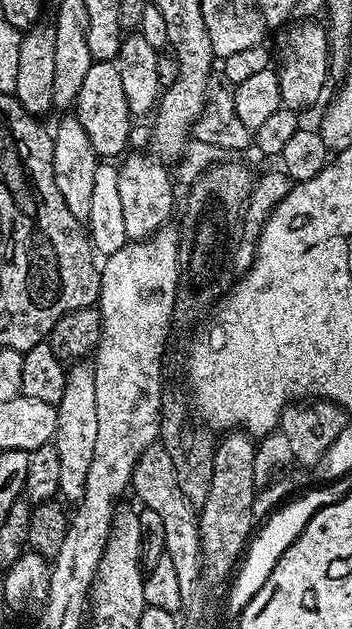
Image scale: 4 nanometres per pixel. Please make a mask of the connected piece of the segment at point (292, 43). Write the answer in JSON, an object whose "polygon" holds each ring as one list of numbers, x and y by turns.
{"polygon":[[304,19,293,20,291,24,277,30,274,44,274,61,280,81,280,95,283,107,290,111,304,113,316,104,329,80,329,45,327,28,319,22]]}

